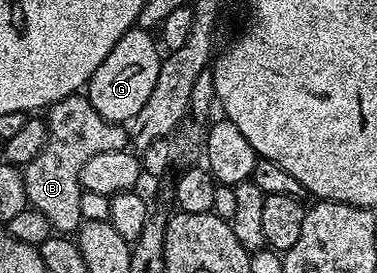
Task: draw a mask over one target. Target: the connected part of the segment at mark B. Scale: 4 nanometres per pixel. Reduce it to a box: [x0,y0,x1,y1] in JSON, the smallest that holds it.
[23,93,130,233]

